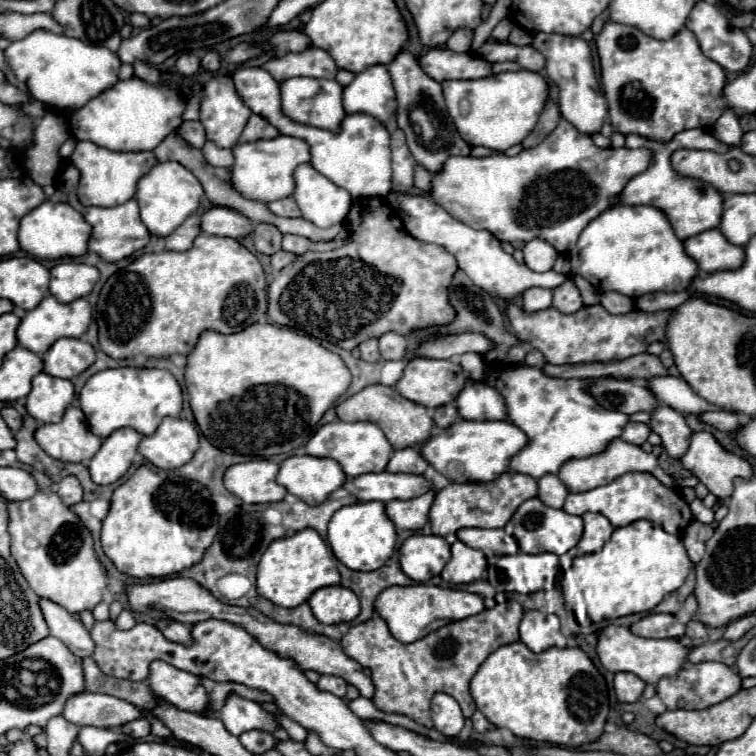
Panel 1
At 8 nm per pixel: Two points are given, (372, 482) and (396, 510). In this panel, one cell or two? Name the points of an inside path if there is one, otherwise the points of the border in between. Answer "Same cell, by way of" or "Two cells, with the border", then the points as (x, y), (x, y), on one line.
Two cells, with the border (385, 504), (389, 503), (389, 501), (394, 500), (414, 499), (415, 497), (419, 497), (419, 495), (426, 493), (429, 489), (434, 488)

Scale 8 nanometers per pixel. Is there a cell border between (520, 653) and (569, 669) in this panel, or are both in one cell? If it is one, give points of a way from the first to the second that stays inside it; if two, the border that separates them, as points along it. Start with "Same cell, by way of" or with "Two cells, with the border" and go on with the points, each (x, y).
Same cell, by way of (550, 657), (560, 654)

